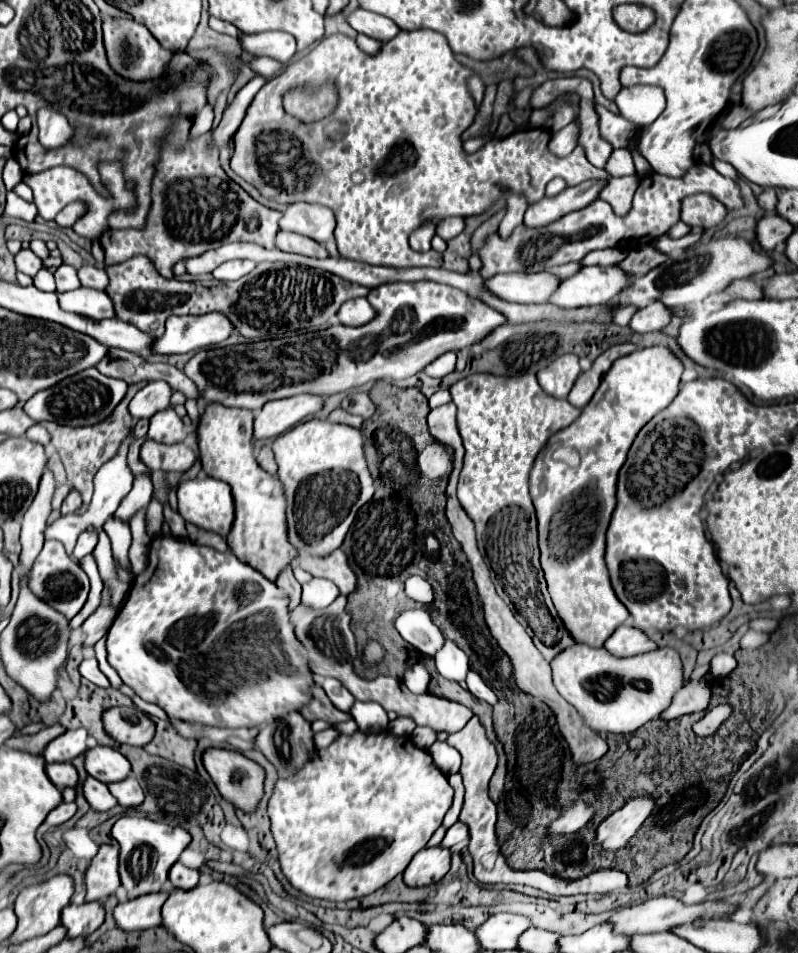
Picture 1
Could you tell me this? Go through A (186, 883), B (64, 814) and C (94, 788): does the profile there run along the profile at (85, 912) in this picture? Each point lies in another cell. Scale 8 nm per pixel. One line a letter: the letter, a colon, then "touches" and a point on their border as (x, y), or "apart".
A: apart
B: apart
C: apart

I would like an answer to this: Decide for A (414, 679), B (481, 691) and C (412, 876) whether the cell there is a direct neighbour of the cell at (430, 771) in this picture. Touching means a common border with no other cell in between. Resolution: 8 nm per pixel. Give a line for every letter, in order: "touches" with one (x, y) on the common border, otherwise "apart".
A: apart
B: apart
C: touches (412, 858)

